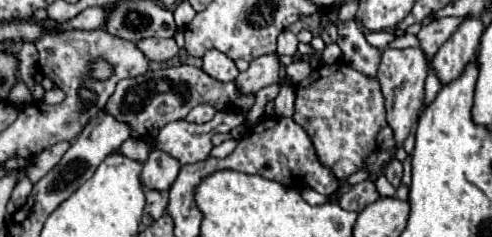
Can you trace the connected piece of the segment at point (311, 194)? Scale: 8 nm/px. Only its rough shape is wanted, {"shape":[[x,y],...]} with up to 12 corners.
{"shape":[[309,187],[304,188],[301,195],[313,206],[328,200]]}

